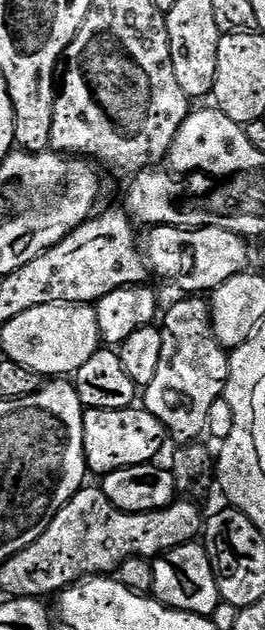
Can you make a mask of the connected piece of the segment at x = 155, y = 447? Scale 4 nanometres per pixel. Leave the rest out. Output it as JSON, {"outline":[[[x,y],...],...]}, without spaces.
{"outline":[[[97,408],[83,411],[83,447],[87,469],[92,475],[102,476],[109,472],[117,472],[121,468],[133,468],[146,462],[155,462],[158,454],[163,450],[163,441],[168,441],[167,429],[149,411],[142,408],[128,408],[125,410],[110,410]]]}

